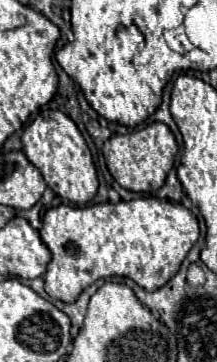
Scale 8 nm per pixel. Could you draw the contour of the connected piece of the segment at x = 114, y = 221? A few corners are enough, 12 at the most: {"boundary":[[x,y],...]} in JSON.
{"boundary":[[141,196],[45,212],[45,292],[165,286],[197,242],[179,202]]}

